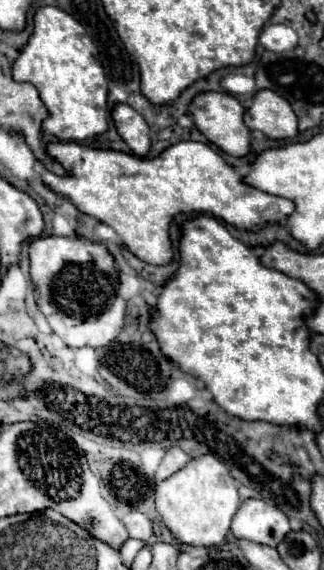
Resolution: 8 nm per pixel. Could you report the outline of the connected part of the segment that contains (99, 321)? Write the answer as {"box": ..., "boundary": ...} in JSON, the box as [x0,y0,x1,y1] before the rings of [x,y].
{"box":[29,236,125,348],"boundary":[[[39,236],[29,242],[31,280],[37,306],[51,330],[71,348],[107,346],[125,324],[125,298],[119,294],[119,270],[105,244],[83,236]]]}

